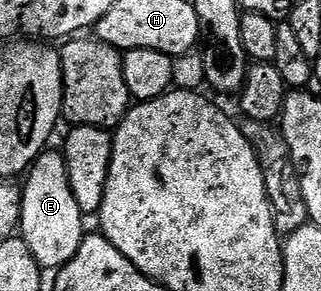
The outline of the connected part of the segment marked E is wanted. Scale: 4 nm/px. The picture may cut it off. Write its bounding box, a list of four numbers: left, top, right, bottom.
[19,152,86,271]

